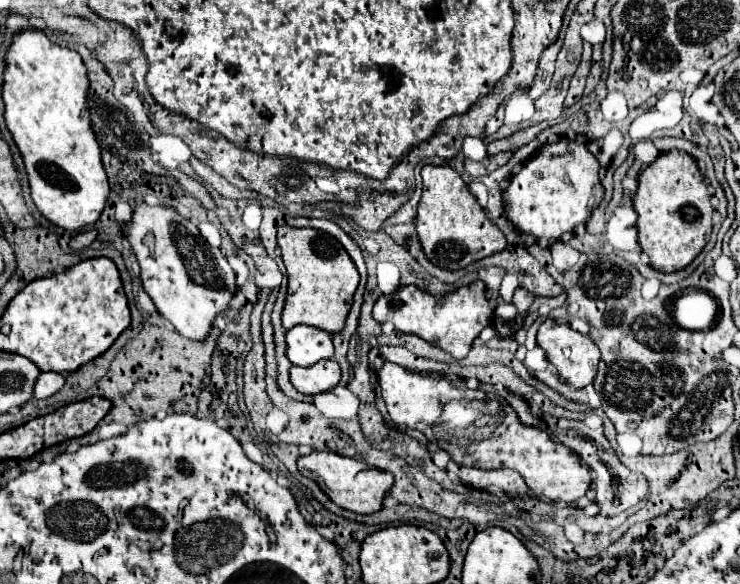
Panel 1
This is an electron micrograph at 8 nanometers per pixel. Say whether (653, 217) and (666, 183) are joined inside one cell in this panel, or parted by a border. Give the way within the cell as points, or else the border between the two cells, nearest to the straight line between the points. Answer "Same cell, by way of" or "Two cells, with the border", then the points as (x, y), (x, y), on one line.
Same cell, by way of (664, 202)

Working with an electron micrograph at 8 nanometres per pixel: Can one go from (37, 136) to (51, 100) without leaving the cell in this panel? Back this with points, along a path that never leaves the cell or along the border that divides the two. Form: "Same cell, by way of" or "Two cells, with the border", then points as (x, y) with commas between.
Same cell, by way of (38, 135)

